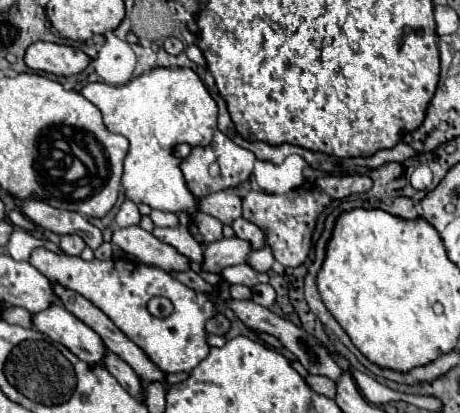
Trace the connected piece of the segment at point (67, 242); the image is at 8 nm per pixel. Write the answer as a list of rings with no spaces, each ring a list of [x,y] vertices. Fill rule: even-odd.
[[[63,235],[61,241],[59,241],[59,249],[65,255],[81,255],[81,251],[85,249],[85,243],[77,235]]]

